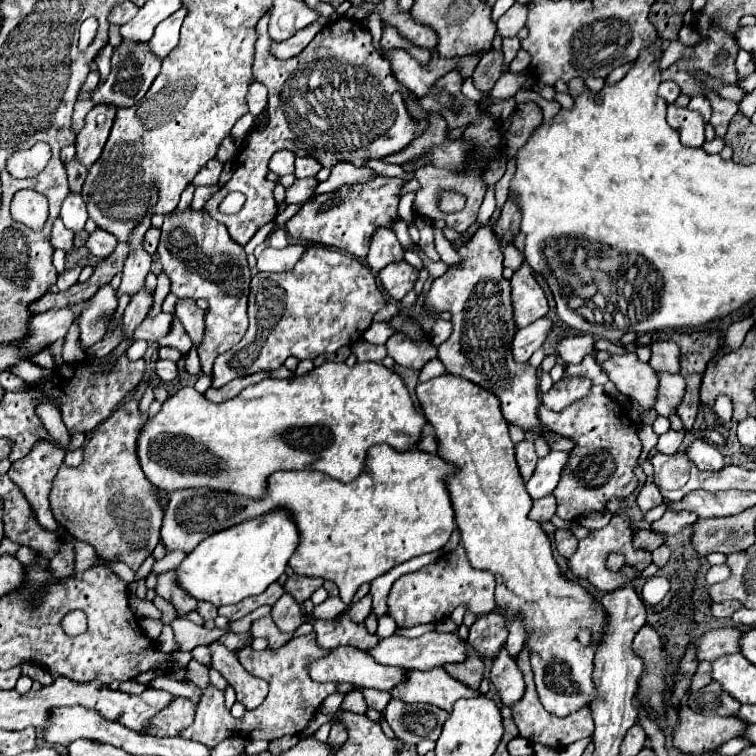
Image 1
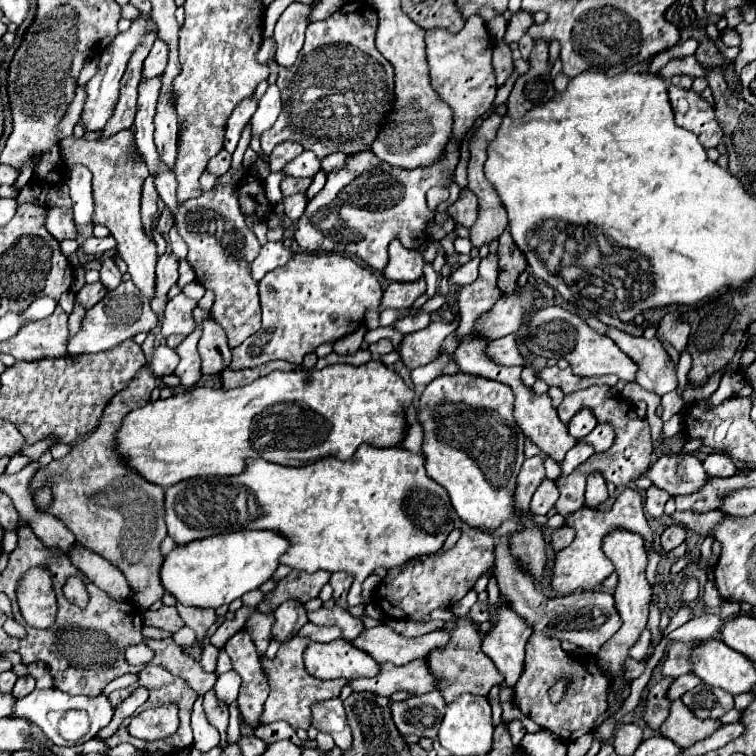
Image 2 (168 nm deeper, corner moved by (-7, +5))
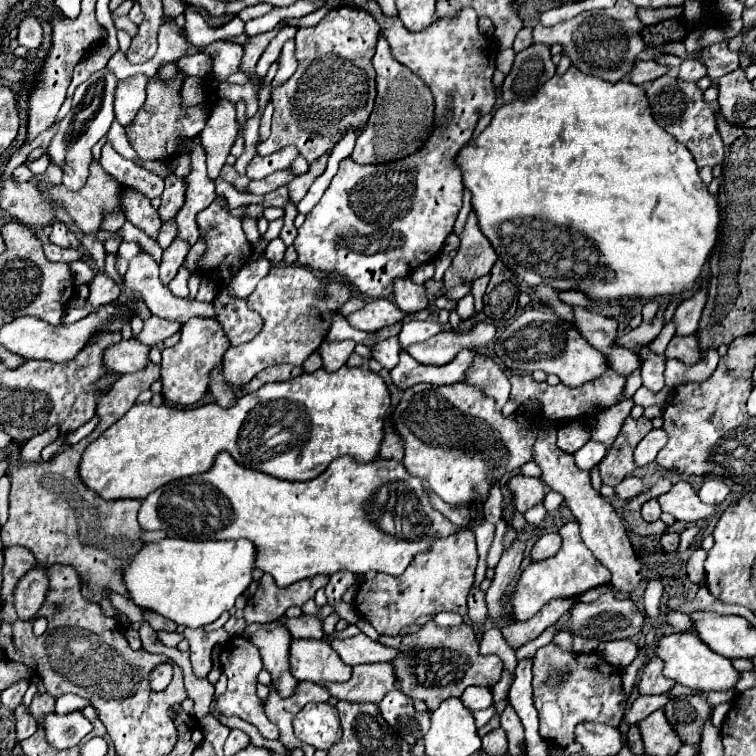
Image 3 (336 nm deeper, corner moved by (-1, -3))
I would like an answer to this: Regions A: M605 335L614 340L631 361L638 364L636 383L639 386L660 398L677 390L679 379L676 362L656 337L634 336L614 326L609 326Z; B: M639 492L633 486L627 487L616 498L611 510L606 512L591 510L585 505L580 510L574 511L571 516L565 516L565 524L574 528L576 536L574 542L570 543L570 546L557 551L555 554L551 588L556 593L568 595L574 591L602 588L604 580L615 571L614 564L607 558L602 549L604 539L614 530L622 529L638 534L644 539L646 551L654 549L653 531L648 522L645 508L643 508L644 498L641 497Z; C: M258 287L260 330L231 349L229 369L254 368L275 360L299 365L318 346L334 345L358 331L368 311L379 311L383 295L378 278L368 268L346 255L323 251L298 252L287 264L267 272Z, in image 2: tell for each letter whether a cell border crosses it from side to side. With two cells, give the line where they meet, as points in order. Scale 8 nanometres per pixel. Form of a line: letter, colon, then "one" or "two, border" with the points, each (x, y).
A: one
B: one
C: one

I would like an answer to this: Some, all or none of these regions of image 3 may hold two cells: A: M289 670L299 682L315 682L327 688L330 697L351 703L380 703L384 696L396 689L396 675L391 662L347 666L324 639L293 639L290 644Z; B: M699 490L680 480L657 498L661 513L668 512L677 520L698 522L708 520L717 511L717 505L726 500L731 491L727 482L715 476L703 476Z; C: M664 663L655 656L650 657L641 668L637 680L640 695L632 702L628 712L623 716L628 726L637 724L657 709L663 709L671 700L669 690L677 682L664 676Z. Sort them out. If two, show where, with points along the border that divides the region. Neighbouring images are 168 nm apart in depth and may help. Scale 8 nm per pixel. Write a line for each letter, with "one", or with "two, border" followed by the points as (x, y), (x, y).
A: two, border (352, 667), (350, 676), (346, 681), (324, 680), (318, 683)
B: two, border (698, 490), (697, 495), (705, 503), (716, 505)
C: two, border (668, 693), (654, 694), (640, 695)

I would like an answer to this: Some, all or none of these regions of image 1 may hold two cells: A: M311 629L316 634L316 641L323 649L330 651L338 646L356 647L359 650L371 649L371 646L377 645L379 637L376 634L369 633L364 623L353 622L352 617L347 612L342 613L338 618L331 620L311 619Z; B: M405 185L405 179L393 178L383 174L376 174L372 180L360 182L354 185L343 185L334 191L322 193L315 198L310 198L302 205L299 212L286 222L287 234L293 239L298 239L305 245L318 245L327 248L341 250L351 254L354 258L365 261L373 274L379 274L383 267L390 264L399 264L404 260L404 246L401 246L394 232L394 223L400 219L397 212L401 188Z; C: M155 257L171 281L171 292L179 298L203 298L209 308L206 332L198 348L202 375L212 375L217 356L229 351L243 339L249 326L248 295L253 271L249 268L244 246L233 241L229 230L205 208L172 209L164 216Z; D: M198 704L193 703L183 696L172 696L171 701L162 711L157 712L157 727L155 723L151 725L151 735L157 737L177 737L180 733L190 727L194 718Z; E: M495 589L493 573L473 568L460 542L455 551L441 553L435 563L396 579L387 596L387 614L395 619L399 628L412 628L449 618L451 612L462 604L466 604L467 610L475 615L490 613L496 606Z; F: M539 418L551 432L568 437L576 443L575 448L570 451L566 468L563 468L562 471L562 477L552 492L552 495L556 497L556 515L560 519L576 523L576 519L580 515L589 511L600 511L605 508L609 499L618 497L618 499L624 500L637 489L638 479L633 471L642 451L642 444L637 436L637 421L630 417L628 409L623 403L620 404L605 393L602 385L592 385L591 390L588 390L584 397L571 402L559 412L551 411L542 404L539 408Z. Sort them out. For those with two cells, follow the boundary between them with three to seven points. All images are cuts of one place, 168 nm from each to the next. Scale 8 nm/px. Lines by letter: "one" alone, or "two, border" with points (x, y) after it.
A: one
B: two, border (393, 230), (380, 227), (373, 234), (368, 245), (365, 260)
C: one
D: one
E: one
F: one

